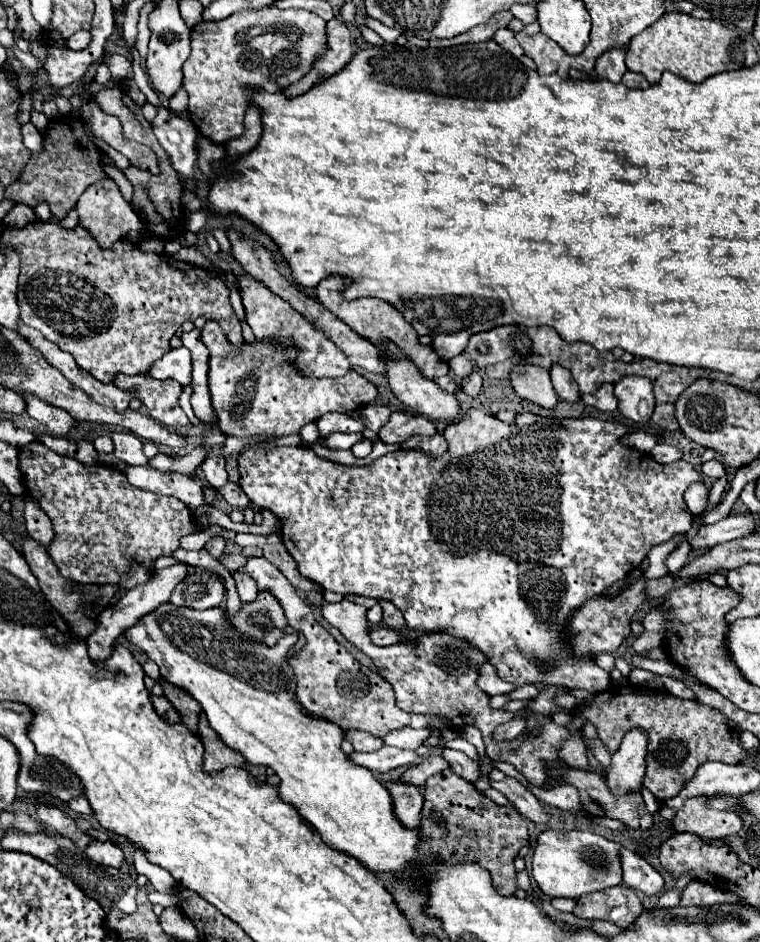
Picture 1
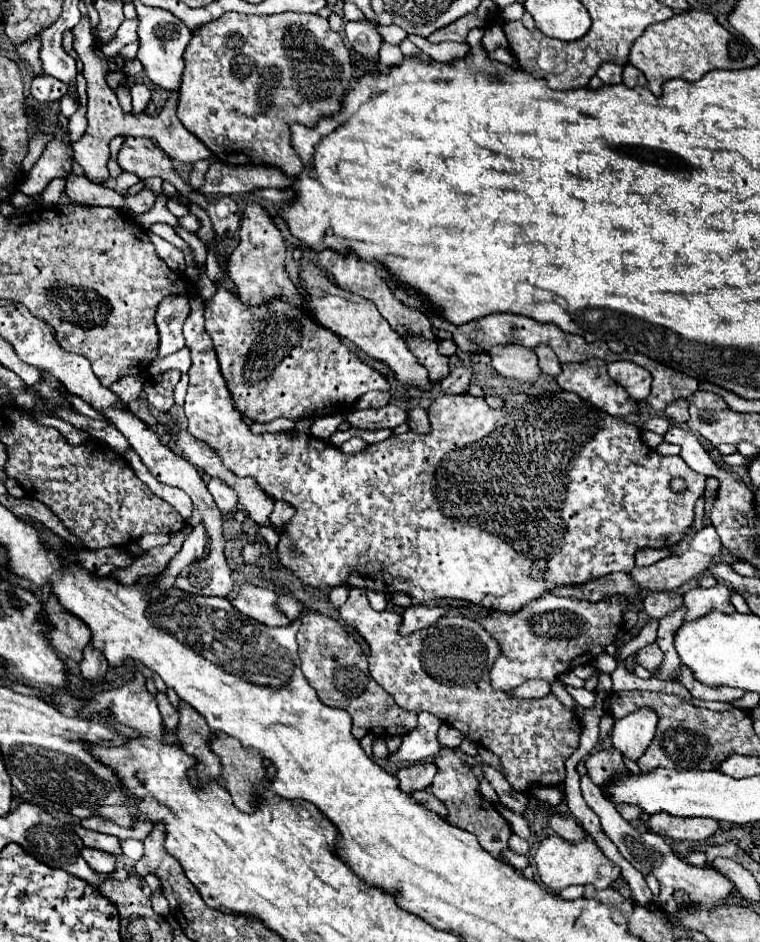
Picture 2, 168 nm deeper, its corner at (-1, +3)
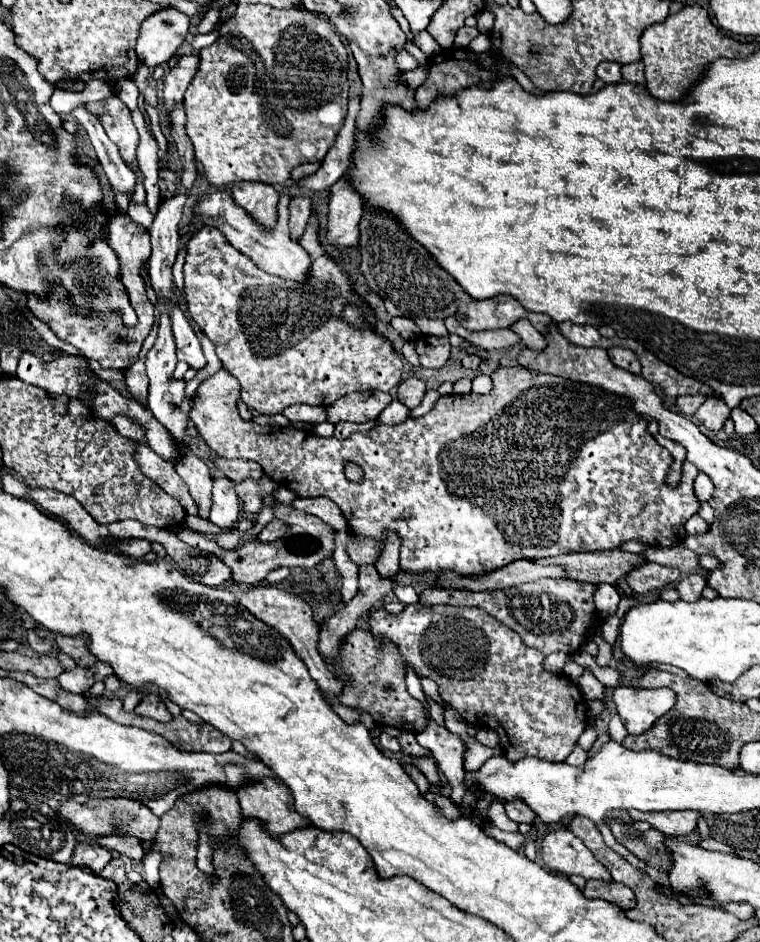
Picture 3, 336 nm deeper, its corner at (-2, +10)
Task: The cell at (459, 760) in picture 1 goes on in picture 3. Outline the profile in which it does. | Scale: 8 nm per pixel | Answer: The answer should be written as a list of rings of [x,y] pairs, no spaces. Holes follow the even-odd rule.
[[[512,800],[512,804],[504,804],[506,806],[506,814],[510,820],[514,822],[532,822],[536,816],[534,812],[522,802],[522,800]]]

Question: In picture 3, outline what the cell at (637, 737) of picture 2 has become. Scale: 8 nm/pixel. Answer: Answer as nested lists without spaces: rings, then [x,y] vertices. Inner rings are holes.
[[[618,686],[614,690],[614,704],[628,734],[644,734],[652,724],[666,714],[676,702],[676,694],[670,688],[636,690],[630,686]]]

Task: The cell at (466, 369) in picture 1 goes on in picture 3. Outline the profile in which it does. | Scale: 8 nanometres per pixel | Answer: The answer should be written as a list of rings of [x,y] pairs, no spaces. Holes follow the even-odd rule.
[[[516,366],[516,368],[500,368],[492,374],[492,382],[494,382],[494,390],[490,394],[464,394],[464,396],[440,396],[434,404],[434,408],[422,416],[422,418],[408,418],[402,424],[396,426],[384,426],[378,424],[368,432],[356,432],[350,434],[344,440],[338,438],[320,438],[316,436],[312,430],[302,430],[302,428],[294,428],[294,426],[260,426],[254,422],[244,422],[238,414],[238,400],[240,400],[240,384],[238,380],[228,372],[228,370],[220,370],[214,376],[208,376],[198,390],[194,392],[192,398],[192,408],[188,412],[188,418],[194,422],[194,426],[198,428],[200,436],[204,438],[204,442],[210,446],[212,452],[216,452],[222,458],[240,458],[240,460],[254,460],[262,466],[264,474],[268,478],[272,478],[274,482],[278,482],[280,486],[292,490],[296,496],[300,498],[318,498],[324,496],[328,500],[332,500],[344,514],[348,528],[354,536],[362,536],[362,538],[372,538],[376,542],[380,542],[382,546],[386,544],[386,536],[388,532],[396,534],[400,540],[400,570],[402,572],[414,572],[414,574],[440,574],[446,570],[452,570],[460,576],[480,576],[480,574],[488,574],[494,572],[496,568],[508,566],[510,562],[522,558],[522,556],[558,556],[564,552],[590,552],[590,550],[616,550],[620,548],[624,542],[628,540],[640,540],[648,546],[672,546],[672,544],[682,544],[686,538],[686,530],[684,524],[688,522],[690,516],[694,516],[700,510],[700,502],[694,494],[694,478],[698,476],[698,470],[692,462],[686,460],[684,464],[684,478],[680,482],[678,488],[670,488],[664,478],[668,468],[672,466],[672,454],[666,452],[666,448],[662,448],[648,432],[646,432],[646,424],[648,420],[642,418],[640,414],[636,414],[630,406],[630,402],[622,396],[614,396],[606,390],[588,386],[588,384],[580,384],[580,382],[572,382],[560,376],[550,376],[550,374],[538,374],[534,370]],[[352,462],[356,466],[362,468],[364,476],[360,482],[352,482],[346,478],[344,468],[346,464]]]

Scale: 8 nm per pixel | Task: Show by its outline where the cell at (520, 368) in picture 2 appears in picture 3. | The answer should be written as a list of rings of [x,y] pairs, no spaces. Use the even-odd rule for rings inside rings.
[[[446,318],[444,320],[446,328],[450,334],[458,334],[462,336],[464,340],[468,340],[470,344],[482,348],[482,350],[496,350],[496,352],[504,352],[504,350],[510,350],[514,348],[516,344],[520,344],[520,336],[514,336],[512,330],[484,330],[484,332],[472,332],[472,330],[466,330],[462,328],[456,318]]]

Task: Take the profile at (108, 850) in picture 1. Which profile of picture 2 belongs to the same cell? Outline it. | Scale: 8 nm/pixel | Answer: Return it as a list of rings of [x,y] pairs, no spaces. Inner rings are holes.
[[[83,847],[81,855],[87,861],[87,865],[97,873],[107,875],[107,873],[115,871],[115,857],[113,855],[107,855],[107,853],[95,851],[95,849],[87,849],[87,847]]]

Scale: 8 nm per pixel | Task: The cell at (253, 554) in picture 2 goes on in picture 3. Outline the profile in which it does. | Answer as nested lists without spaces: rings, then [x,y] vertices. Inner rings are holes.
[[[272,520],[270,524],[264,526],[264,530],[258,534],[258,540],[260,542],[274,542],[278,538],[282,538],[286,532],[286,524],[280,522],[280,520]]]

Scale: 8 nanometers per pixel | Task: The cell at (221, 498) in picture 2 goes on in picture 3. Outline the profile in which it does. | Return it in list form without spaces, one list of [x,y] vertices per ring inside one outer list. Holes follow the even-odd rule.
[[[226,476],[214,478],[212,500],[214,504],[210,510],[210,522],[220,528],[234,528],[240,514],[240,500],[234,490],[234,482]]]

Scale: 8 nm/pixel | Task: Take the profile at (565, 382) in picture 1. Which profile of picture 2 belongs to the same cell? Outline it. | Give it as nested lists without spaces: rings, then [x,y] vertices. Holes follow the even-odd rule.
[[[537,345],[533,351],[537,353],[539,367],[541,367],[541,371],[543,371],[543,373],[547,373],[549,377],[559,375],[561,365],[559,365],[559,359],[557,359],[557,355],[551,351],[551,347],[549,347],[549,345]]]

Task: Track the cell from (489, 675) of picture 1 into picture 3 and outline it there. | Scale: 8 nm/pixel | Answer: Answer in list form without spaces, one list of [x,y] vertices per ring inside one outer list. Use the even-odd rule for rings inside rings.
[[[538,580],[530,584],[518,584],[506,590],[470,592],[458,588],[428,588],[420,594],[420,604],[450,604],[450,606],[476,606],[514,632],[520,634],[526,646],[536,648],[544,656],[554,652],[576,654],[588,638],[588,628],[596,620],[594,592],[596,584],[584,584],[580,580]]]

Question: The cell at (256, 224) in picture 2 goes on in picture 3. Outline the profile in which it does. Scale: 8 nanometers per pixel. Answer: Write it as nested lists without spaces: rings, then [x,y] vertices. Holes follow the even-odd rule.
[[[236,182],[232,196],[264,228],[274,228],[278,220],[280,194],[274,186],[262,182]]]

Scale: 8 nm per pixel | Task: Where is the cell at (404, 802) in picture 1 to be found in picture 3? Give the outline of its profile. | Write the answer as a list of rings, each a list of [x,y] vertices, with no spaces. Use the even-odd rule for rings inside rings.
[[[426,792],[424,796],[426,796],[430,802],[434,802],[448,820],[456,820],[456,818],[462,816],[462,814],[460,814],[460,808],[458,808],[458,804],[456,804],[454,800],[450,800],[450,798],[442,796],[442,794],[432,794],[432,792]]]

